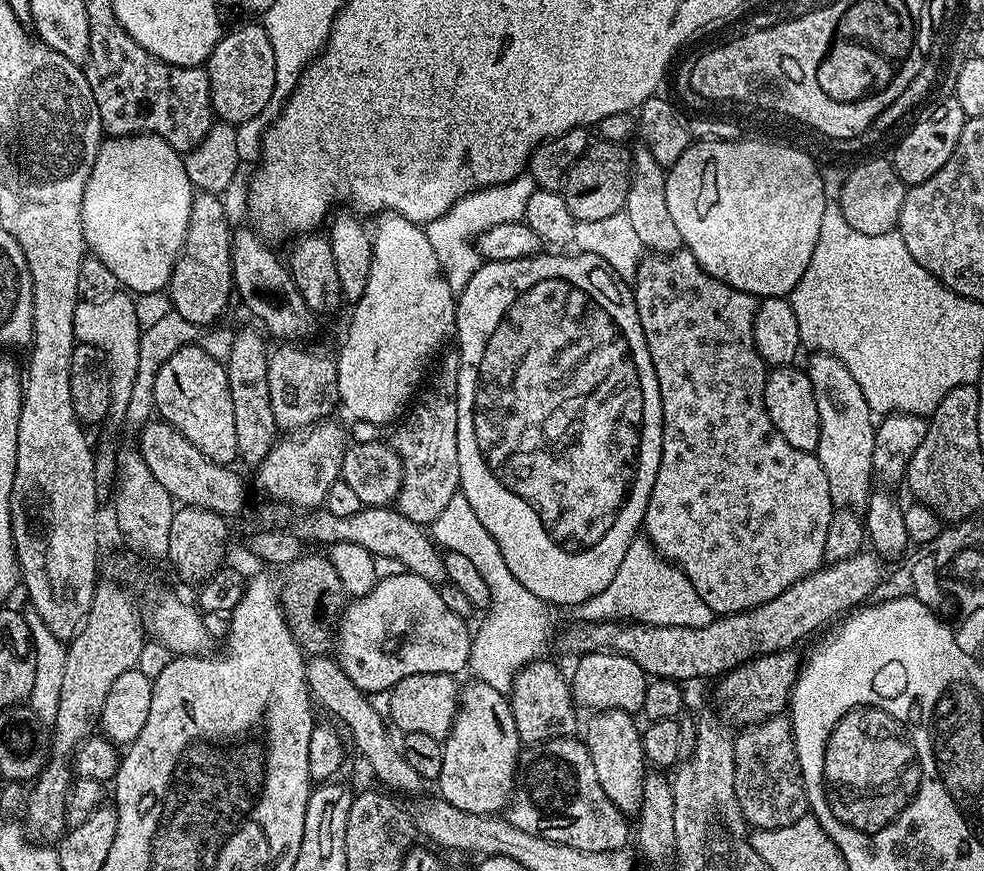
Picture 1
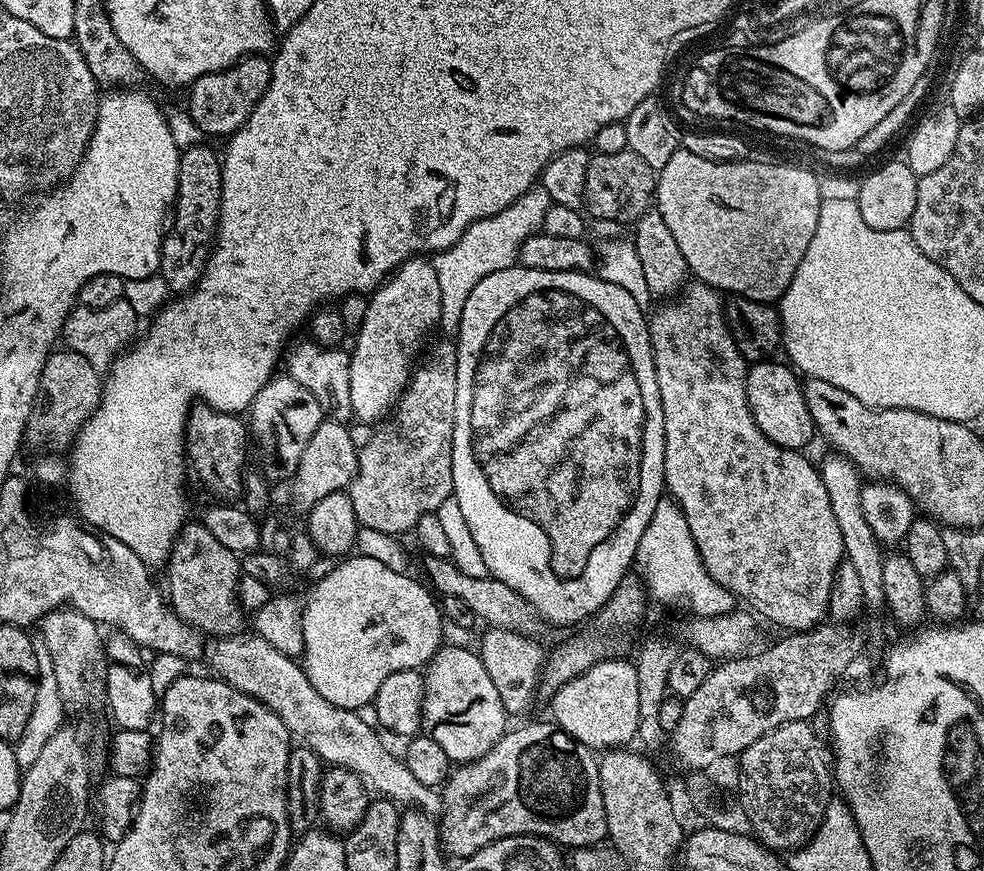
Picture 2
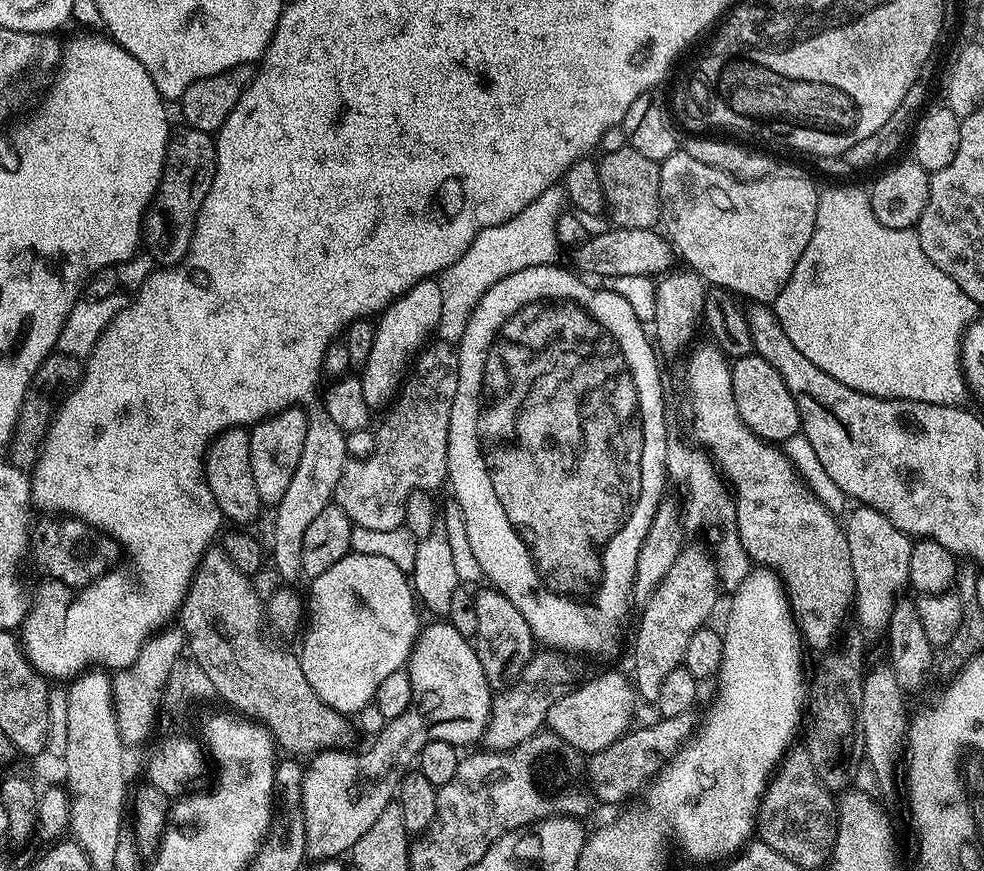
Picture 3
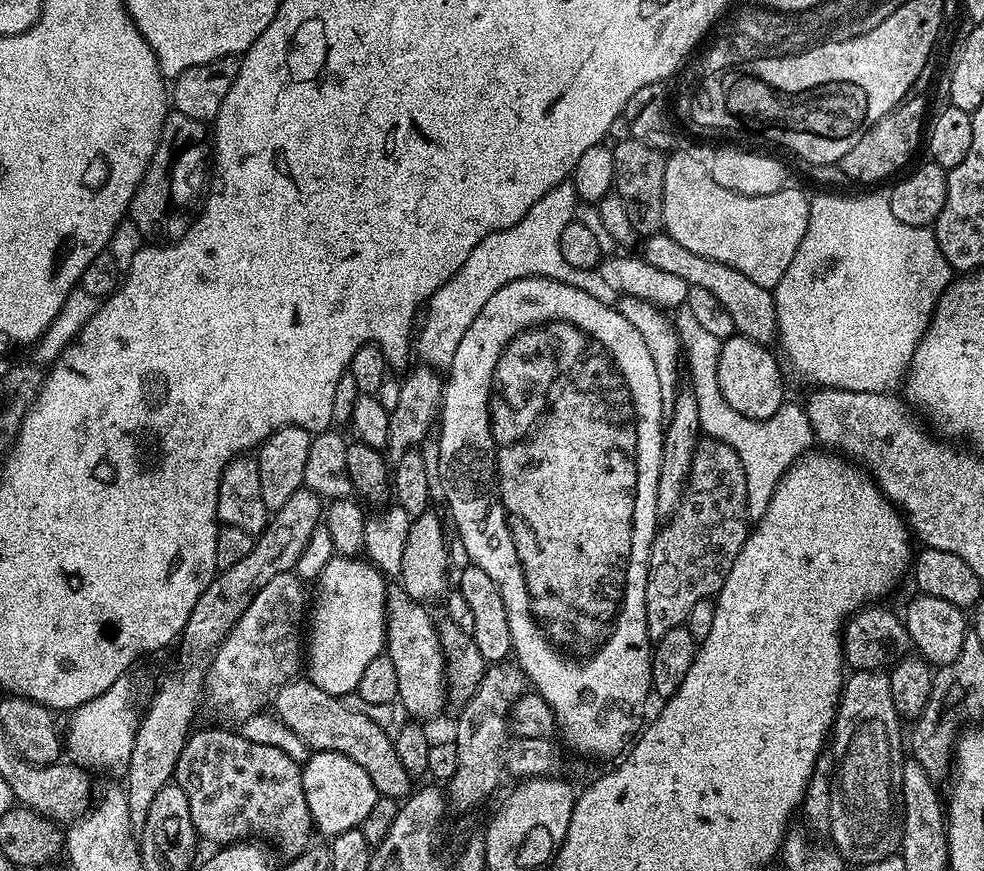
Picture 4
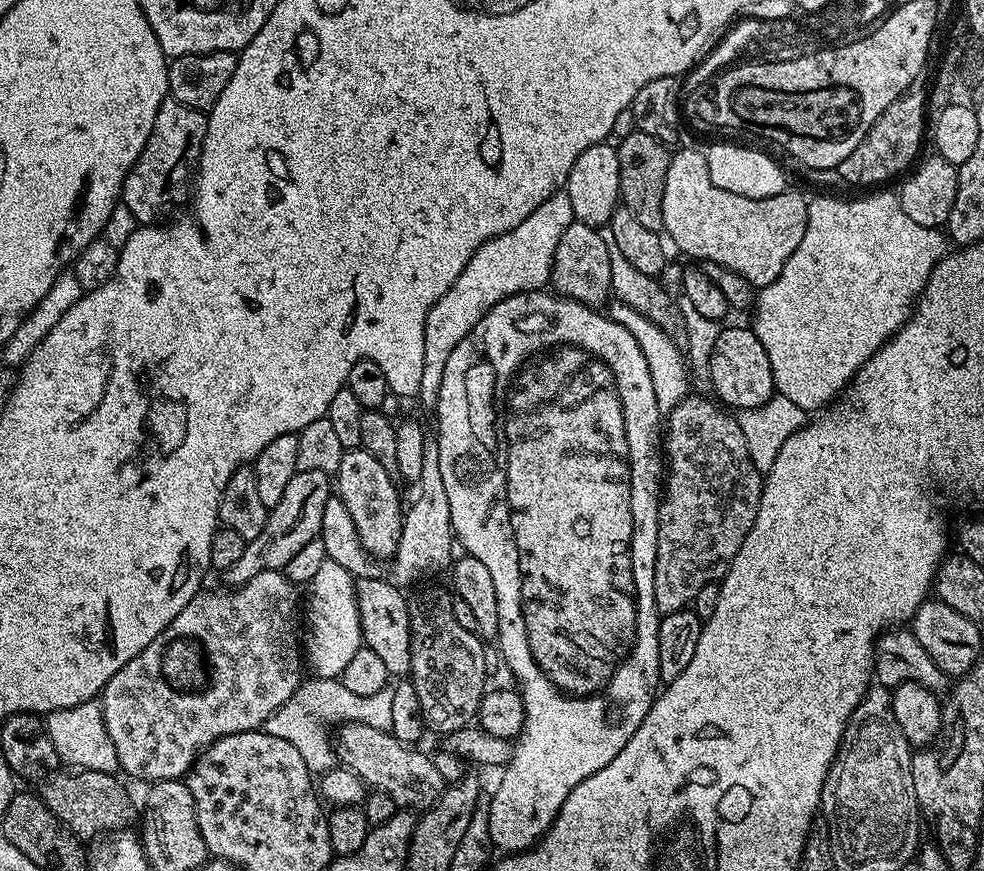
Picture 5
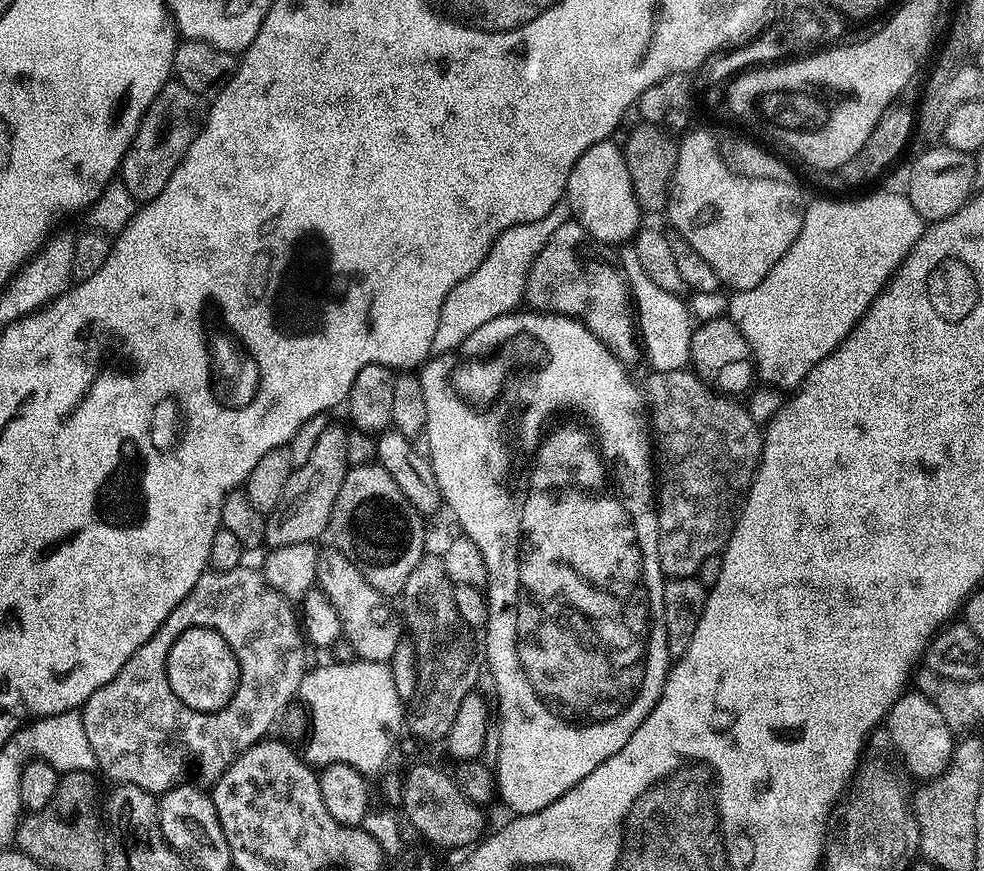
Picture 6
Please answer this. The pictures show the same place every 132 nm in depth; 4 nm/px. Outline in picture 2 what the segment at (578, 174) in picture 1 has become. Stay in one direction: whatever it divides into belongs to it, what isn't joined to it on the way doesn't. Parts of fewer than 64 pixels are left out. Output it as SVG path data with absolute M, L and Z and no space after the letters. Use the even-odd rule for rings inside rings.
M627 150L618 154L593 155L586 170L584 208L587 215L593 221L610 219L623 226L631 225L653 207L657 175L657 169L646 166L646 162L638 158L638 154Z

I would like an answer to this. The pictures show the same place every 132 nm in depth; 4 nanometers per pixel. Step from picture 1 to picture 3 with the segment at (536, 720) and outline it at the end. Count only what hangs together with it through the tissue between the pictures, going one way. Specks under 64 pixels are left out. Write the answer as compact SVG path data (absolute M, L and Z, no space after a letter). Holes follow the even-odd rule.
M484 586L481 592L475 593L474 607L478 613L478 634L474 637L474 647L478 662L482 662L482 674L486 674L489 685L507 686L520 675L534 655L534 637L526 618L522 618L518 606L506 598L498 589Z

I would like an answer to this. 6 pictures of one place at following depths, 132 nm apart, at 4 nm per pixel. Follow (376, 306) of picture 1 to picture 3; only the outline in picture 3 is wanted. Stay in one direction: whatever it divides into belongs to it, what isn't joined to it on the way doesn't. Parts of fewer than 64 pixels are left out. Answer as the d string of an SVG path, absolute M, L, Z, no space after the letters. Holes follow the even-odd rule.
M439 279L423 280L415 284L409 292L399 296L390 307L384 309L376 324L374 347L370 349L370 358L359 373L362 382L362 394L366 394L366 406L376 410L383 404L391 405L402 387L402 381L413 363L414 357L429 343L442 318L442 290Z

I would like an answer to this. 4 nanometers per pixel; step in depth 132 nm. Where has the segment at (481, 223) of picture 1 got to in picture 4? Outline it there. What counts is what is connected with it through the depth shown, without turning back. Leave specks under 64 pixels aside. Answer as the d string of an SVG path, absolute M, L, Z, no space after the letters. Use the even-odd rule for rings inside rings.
M571 179L563 180L554 190L542 194L530 210L526 210L526 218L522 222L514 222L506 230L498 230L474 250L462 262L462 266L451 276L443 286L437 290L426 302L428 314L424 318L424 325L419 325L418 335L414 340L414 352L420 355L423 363L438 370L452 367L454 354L458 354L458 342L462 342L466 330L470 330L474 318L482 311L482 306L515 280L530 278L531 276L545 276L558 282L566 282L566 286L574 286L578 290L586 290L590 298L598 298L598 302L615 305L618 300L613 287L609 287L596 268L579 268L570 266L566 258L562 258L562 230L572 221L575 214L578 197ZM420 332L420 337L419 336ZM417 339L417 340L416 340Z

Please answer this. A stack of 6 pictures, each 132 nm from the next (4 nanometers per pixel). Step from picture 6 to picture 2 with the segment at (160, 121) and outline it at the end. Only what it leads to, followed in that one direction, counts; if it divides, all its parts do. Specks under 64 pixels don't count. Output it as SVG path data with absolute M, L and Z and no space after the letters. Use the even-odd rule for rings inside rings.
M196 144L193 148L185 147L180 154L178 166L178 186L176 187L176 202L170 216L170 227L164 233L164 241L160 244L160 271L162 278L166 278L169 293L183 294L191 292L208 265L212 257L212 245L216 239L216 223L220 220L220 199L222 198L222 163L218 152L207 148L204 144Z

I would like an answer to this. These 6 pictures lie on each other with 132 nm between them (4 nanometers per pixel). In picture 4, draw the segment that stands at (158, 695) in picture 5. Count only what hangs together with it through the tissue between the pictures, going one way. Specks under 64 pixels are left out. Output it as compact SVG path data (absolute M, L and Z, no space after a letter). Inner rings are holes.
M295 571L278 574L278 578L270 578L258 594L254 594L254 602L246 606L246 614L238 618L234 630L222 642L218 654L208 671L208 683L206 685L210 696L218 703L224 704L228 712L240 712L239 714L251 714L261 711L264 703L269 703L270 697L277 688L295 680L302 672L302 632L300 627L306 624L306 608L304 612L304 588L299 576Z

